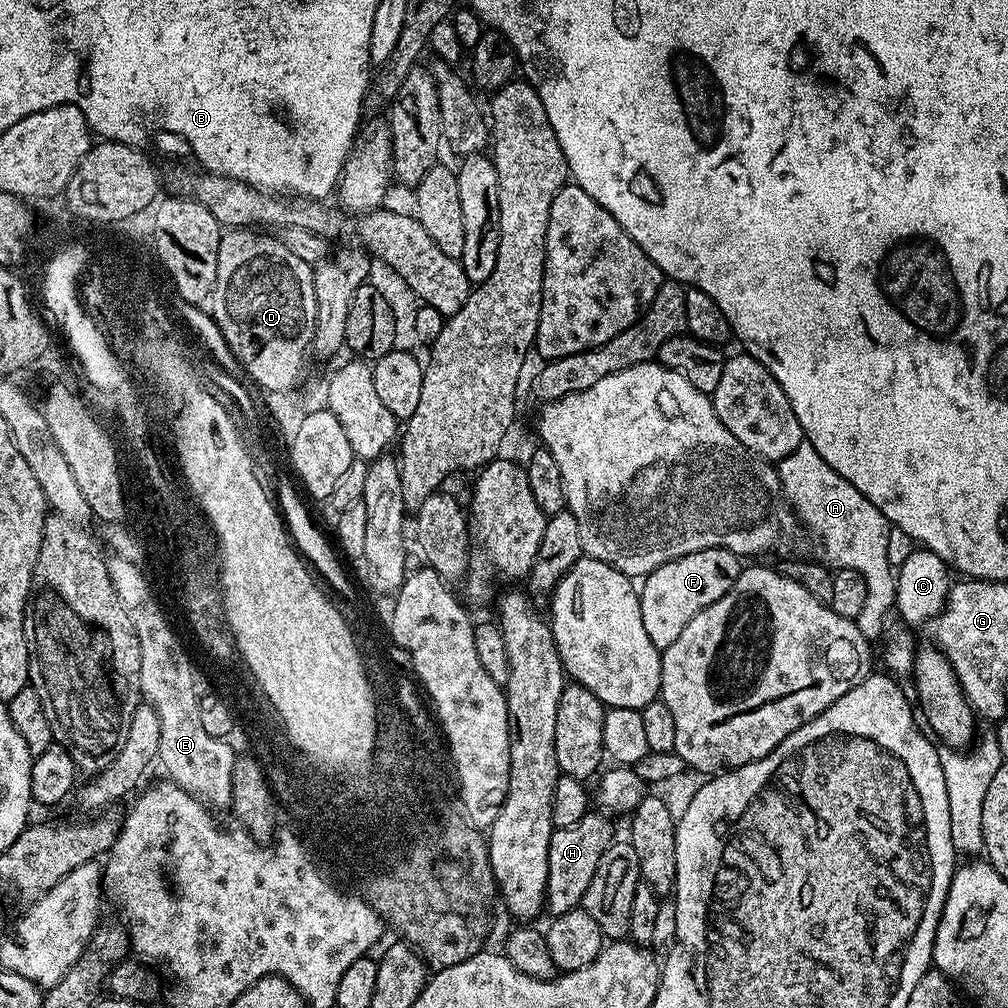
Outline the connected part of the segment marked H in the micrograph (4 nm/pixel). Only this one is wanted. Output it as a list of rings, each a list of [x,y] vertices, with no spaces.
[[[604,814],[583,816],[577,824],[569,828],[557,828],[550,838],[548,847],[548,895],[546,908],[553,917],[579,909],[584,902],[586,886],[600,861],[600,855],[613,843],[609,817]]]

